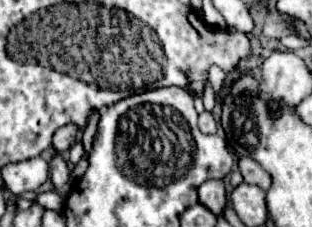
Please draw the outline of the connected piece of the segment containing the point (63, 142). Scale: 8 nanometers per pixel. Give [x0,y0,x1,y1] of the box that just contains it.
[52,125,78,153]

